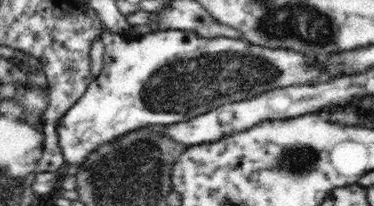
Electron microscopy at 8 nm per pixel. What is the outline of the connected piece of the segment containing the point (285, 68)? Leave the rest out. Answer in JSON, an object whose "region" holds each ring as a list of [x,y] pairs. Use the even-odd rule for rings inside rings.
{"region":[[[105,29],[101,39],[104,53],[100,74],[89,83],[81,99],[57,123],[61,152],[71,173],[83,167],[85,158],[94,149],[137,128],[189,121],[219,105],[248,100],[271,89],[289,85],[315,85],[315,81],[321,83],[335,77],[327,73],[323,64],[319,66],[317,58],[291,49],[265,49],[239,38],[205,38],[193,31],[169,29],[151,32],[139,39],[125,39]]]}

